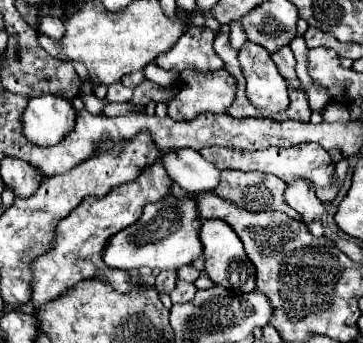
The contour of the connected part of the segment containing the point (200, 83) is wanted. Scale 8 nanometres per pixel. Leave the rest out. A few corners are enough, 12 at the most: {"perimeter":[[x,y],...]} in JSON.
{"perimeter":[[224,69],[180,73],[168,117],[226,113],[236,79]]}

